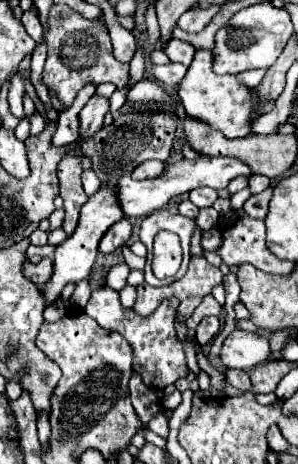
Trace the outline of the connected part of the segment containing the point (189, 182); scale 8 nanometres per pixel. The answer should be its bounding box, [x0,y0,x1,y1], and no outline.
[116,155,252,217]

